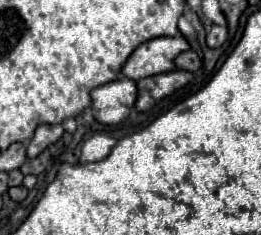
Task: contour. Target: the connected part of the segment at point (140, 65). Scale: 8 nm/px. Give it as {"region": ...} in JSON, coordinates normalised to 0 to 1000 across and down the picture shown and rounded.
{"region":[[[701,153],[663,162],[586,162],[540,187],[464,281],[464,315],[502,340],[540,340],[586,315],[655,306],[670,289],[663,255],[701,213],[724,213],[724,187]]]}

